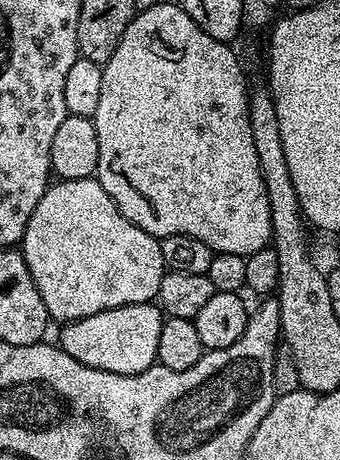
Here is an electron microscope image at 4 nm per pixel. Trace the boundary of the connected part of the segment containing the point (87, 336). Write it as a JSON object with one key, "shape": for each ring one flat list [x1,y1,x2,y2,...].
{"shape":[[155,303,118,306,114,310,102,310,102,314,90,314,90,318,73,320,65,323,60,332,59,347,64,349,70,358,82,362,94,370,106,370,110,374,142,374,142,370,157,363,158,337,162,335,162,326,166,316]]}

